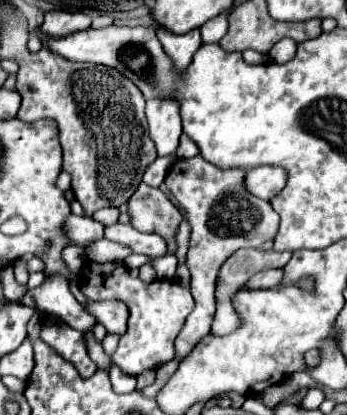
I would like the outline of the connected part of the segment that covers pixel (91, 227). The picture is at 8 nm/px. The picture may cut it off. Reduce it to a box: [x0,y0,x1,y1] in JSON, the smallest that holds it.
[65,213,104,247]

